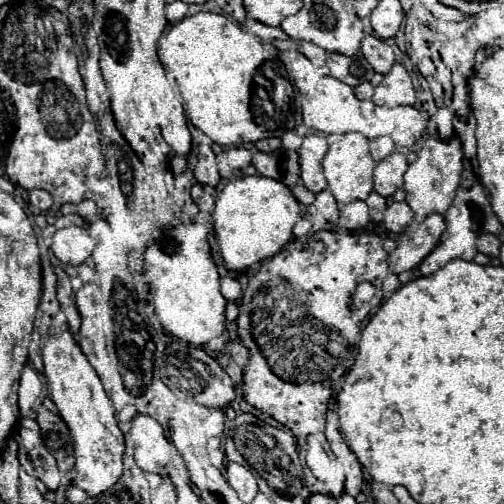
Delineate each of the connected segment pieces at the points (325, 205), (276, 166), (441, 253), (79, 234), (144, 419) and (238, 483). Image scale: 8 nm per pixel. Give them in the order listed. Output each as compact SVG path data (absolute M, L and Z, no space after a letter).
M327 189L321 191L321 193L317 193L315 205L317 205L317 209L319 209L319 213L321 213L323 219L327 219L327 221L335 221L335 219L339 217L339 209L341 209L341 205L337 203L337 199L333 199L333 193L327 191Z
M279 147L277 151L255 151L251 165L257 169L259 175L277 179L285 183L287 187L295 187L301 181L301 163L299 163L299 153L287 151Z
M447 235L441 243L433 247L433 251L423 259L419 265L421 275L431 275L451 259L465 259L471 261L475 257L475 235L473 237L461 237L461 235Z
M67 225L59 229L53 235L53 243L51 243L51 251L57 257L57 261L67 265L85 263L91 257L93 247L95 243L91 241L91 237L77 225Z
M135 415L129 433L135 445L135 461L143 471L161 473L169 463L169 441L163 427L147 415Z
M229 463L223 471L223 477L229 483L229 487L239 495L241 501L251 503L251 499L249 499L249 471L243 465Z

